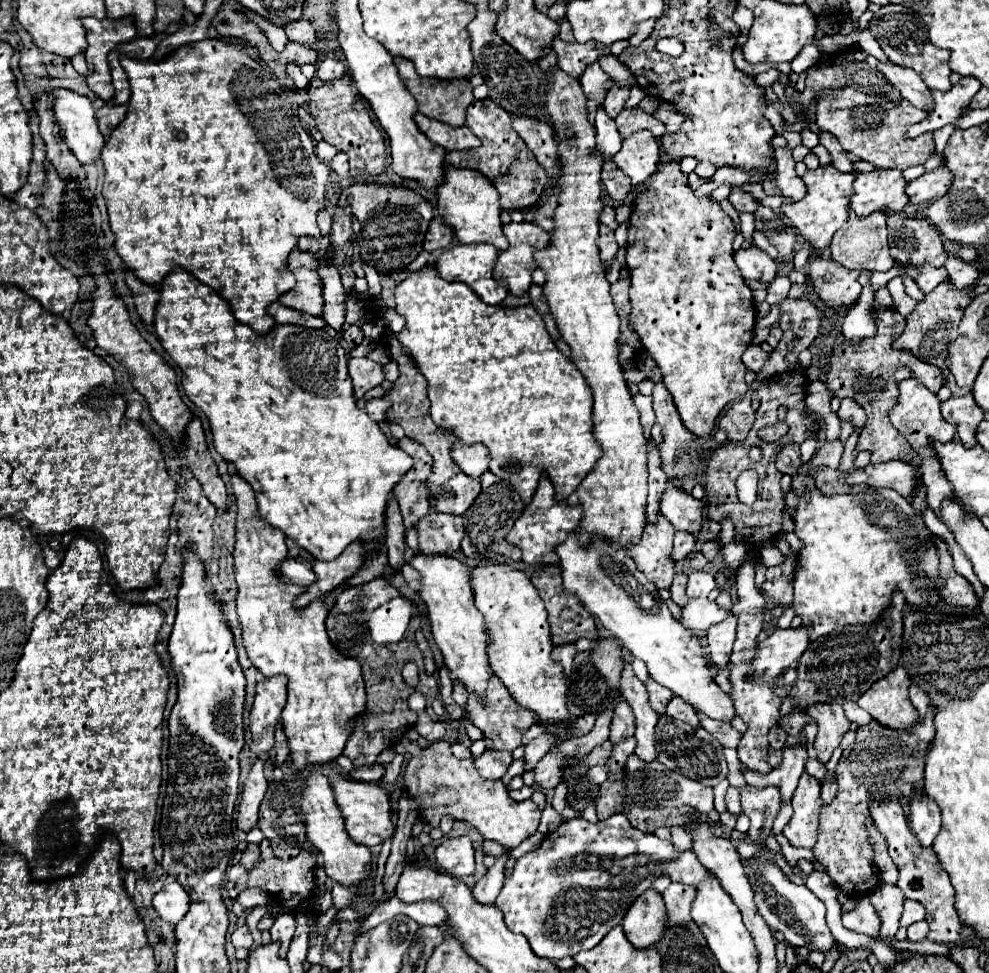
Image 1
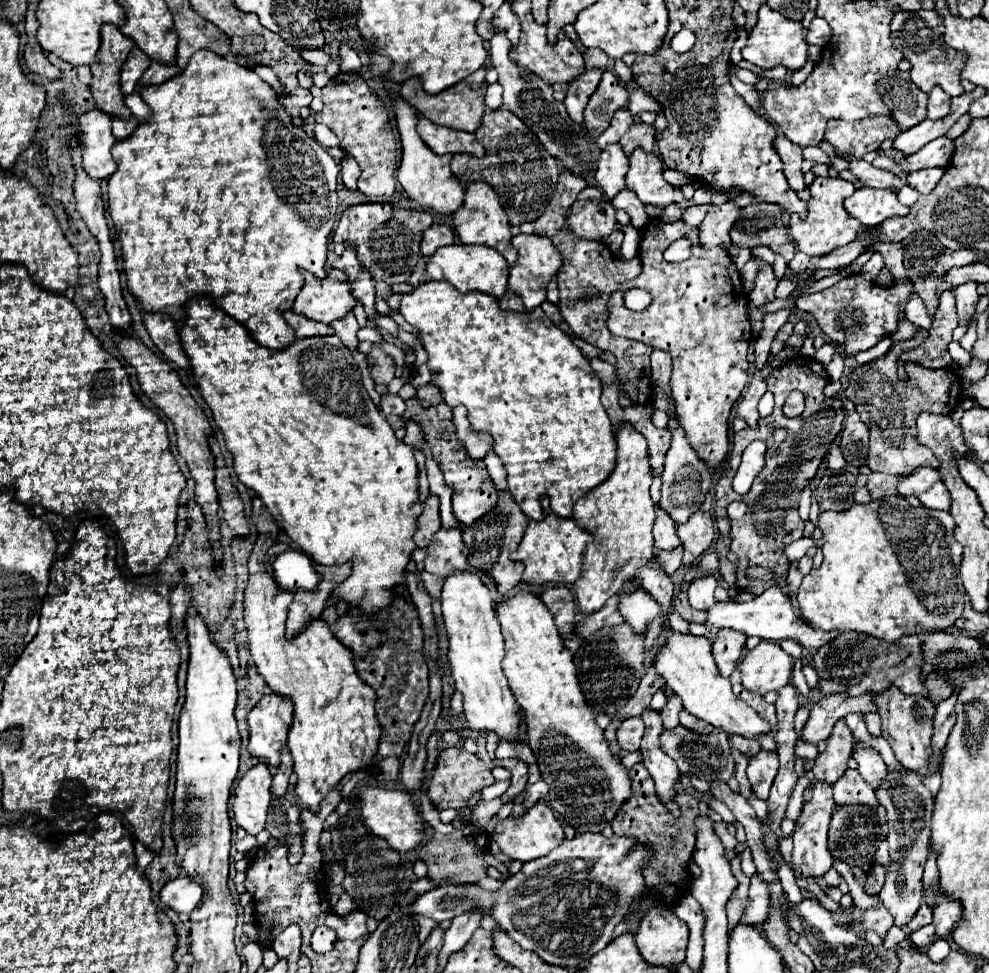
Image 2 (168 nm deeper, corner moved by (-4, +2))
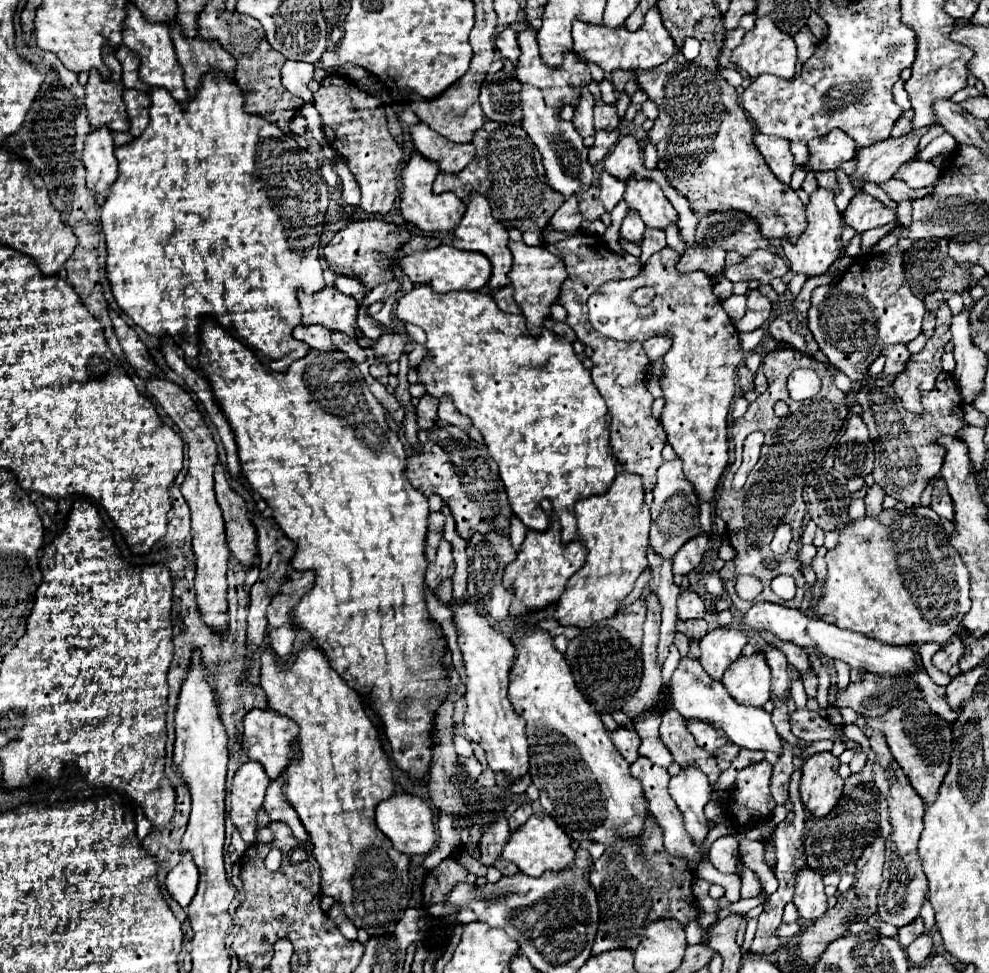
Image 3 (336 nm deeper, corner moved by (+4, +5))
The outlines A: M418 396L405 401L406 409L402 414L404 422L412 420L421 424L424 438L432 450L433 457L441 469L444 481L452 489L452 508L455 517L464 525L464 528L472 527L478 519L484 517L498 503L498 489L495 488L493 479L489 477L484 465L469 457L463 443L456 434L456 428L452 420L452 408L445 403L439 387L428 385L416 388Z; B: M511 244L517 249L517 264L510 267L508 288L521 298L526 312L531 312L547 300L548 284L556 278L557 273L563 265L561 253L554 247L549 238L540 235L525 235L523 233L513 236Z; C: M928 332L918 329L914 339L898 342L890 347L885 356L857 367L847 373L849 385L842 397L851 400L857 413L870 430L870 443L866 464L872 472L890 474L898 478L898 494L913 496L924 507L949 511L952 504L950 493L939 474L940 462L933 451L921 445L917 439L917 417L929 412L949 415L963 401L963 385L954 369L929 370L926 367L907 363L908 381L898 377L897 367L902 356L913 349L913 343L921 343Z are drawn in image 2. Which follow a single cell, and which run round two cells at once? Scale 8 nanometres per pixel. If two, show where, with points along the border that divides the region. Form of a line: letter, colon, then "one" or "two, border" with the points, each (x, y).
A: one
B: one
C: two, border (937, 470), (929, 466), (920, 466), (909, 474), (897, 477)

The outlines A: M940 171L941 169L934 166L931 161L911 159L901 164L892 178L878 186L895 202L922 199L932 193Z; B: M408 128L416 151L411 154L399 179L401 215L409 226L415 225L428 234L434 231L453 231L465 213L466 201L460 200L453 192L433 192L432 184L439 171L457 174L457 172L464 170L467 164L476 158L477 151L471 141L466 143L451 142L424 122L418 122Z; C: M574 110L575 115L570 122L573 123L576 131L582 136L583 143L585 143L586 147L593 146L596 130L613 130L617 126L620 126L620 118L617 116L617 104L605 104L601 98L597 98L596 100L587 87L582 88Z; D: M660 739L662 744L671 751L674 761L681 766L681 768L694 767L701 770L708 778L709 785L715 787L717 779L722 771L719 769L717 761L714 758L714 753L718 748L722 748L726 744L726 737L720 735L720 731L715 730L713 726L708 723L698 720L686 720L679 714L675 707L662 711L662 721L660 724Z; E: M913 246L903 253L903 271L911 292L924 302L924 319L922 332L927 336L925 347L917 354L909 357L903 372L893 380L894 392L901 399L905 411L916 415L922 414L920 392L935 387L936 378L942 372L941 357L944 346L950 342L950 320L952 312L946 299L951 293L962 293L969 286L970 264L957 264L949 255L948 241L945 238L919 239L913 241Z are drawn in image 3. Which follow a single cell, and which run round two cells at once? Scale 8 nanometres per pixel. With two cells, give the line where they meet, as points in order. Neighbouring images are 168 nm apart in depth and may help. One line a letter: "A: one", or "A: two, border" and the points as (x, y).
A: two, border (893, 177), (902, 179), (914, 188), (932, 185)
B: two, border (415, 151), (433, 160), (440, 170)
C: two, border (595, 99), (592, 106), (592, 117), (593, 126), (596, 129)
D: two, border (686, 720), (685, 726), (694, 740), (713, 754)
E: two, border (945, 301), (942, 300), (938, 305), (935, 312), (935, 326), (928, 339)

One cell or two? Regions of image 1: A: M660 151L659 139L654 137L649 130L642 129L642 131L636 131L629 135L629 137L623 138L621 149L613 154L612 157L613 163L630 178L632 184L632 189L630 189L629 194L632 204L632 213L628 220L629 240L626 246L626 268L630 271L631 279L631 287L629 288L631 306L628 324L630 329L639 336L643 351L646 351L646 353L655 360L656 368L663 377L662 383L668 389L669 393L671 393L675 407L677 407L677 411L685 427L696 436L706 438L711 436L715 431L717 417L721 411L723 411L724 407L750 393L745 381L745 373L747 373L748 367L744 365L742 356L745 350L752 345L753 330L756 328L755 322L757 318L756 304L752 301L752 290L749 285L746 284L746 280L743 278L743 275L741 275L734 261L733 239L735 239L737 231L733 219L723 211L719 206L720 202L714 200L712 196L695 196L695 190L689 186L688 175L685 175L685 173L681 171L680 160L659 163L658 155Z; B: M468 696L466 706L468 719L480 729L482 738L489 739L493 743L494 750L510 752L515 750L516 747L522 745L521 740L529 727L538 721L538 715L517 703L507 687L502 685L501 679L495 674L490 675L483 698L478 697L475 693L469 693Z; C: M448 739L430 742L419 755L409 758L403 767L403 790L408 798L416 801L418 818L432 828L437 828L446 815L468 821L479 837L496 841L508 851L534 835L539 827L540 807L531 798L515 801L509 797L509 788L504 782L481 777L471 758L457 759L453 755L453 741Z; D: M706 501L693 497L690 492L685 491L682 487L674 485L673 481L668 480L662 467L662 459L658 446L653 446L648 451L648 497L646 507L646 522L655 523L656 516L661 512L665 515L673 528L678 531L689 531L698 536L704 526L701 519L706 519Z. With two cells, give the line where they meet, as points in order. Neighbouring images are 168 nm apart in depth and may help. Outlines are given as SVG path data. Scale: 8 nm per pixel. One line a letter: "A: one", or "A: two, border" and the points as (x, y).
A: two, border (659, 163), (657, 168), (642, 183), (632, 186)
B: one
C: one
D: two, border (668, 480), (661, 493), (660, 511)

